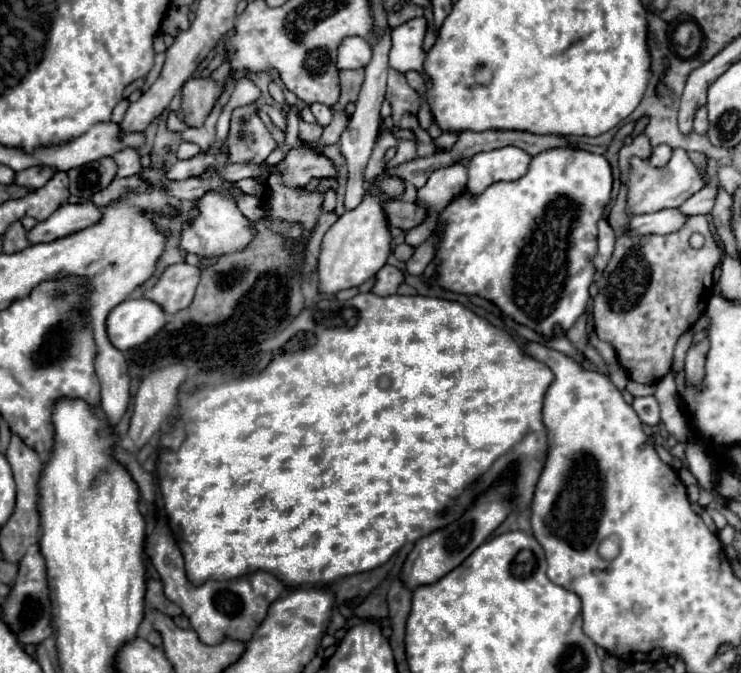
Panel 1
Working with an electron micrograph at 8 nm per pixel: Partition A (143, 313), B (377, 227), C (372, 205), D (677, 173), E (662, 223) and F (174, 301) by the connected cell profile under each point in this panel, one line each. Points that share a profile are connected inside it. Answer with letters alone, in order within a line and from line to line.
A
B C
D
E
F

